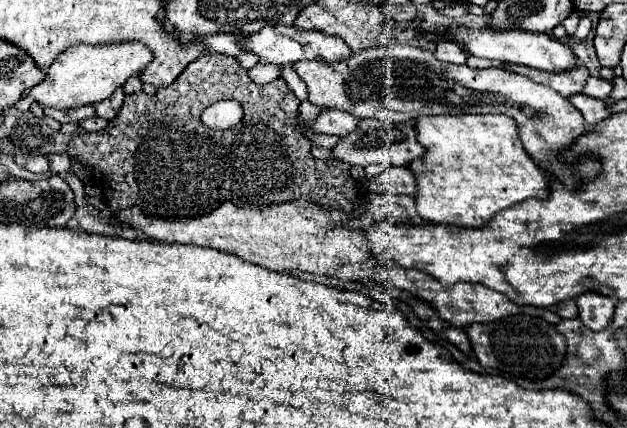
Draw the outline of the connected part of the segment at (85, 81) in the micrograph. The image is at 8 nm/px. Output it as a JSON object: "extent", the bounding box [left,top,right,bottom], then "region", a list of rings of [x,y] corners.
{"extent":[26,42,152,110],"region":[[[118,42],[100,46],[78,44],[62,52],[62,56],[48,68],[46,80],[26,90],[26,96],[40,106],[50,106],[58,110],[72,110],[86,104],[96,104],[104,98],[110,98],[116,88],[124,86],[126,80],[136,76],[150,60],[152,52],[142,42]]]}

